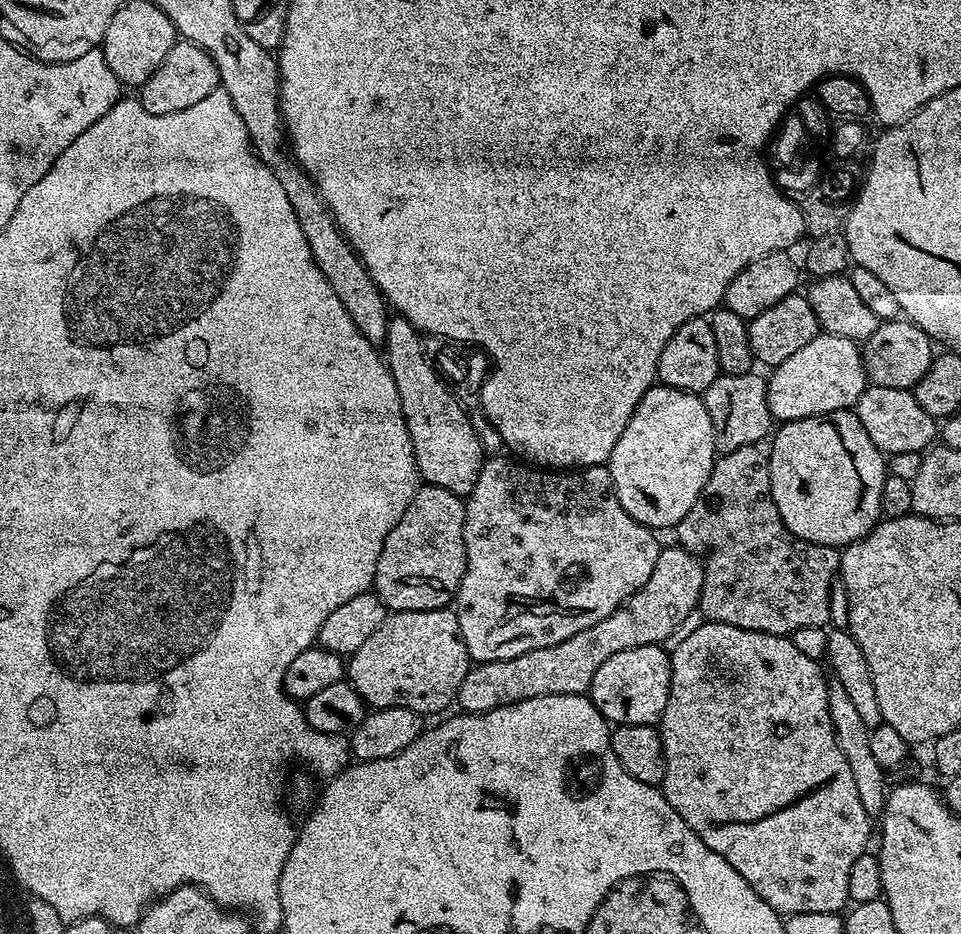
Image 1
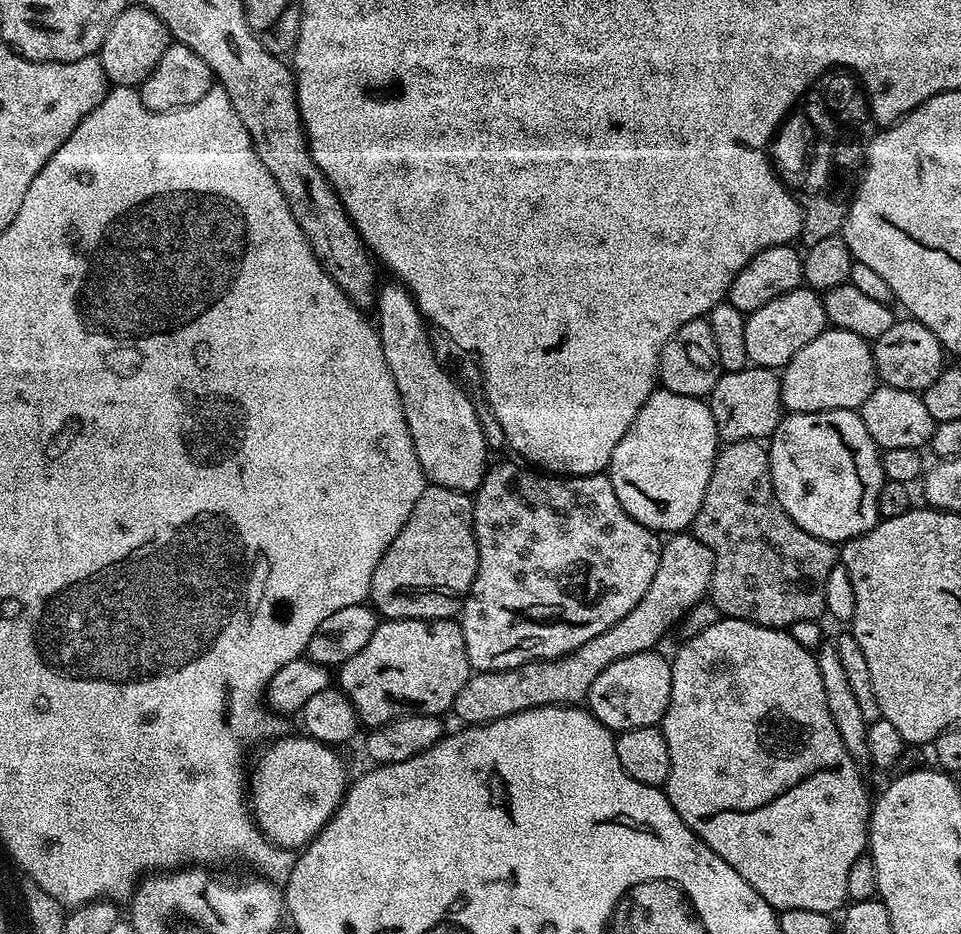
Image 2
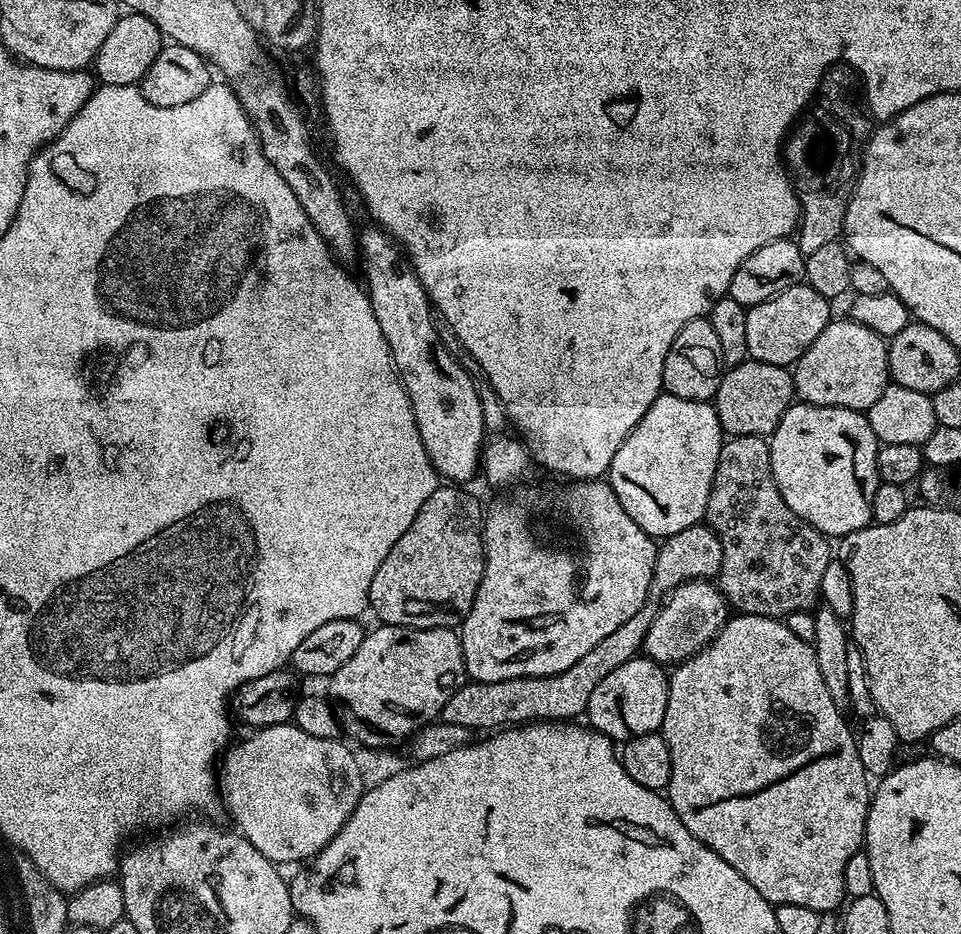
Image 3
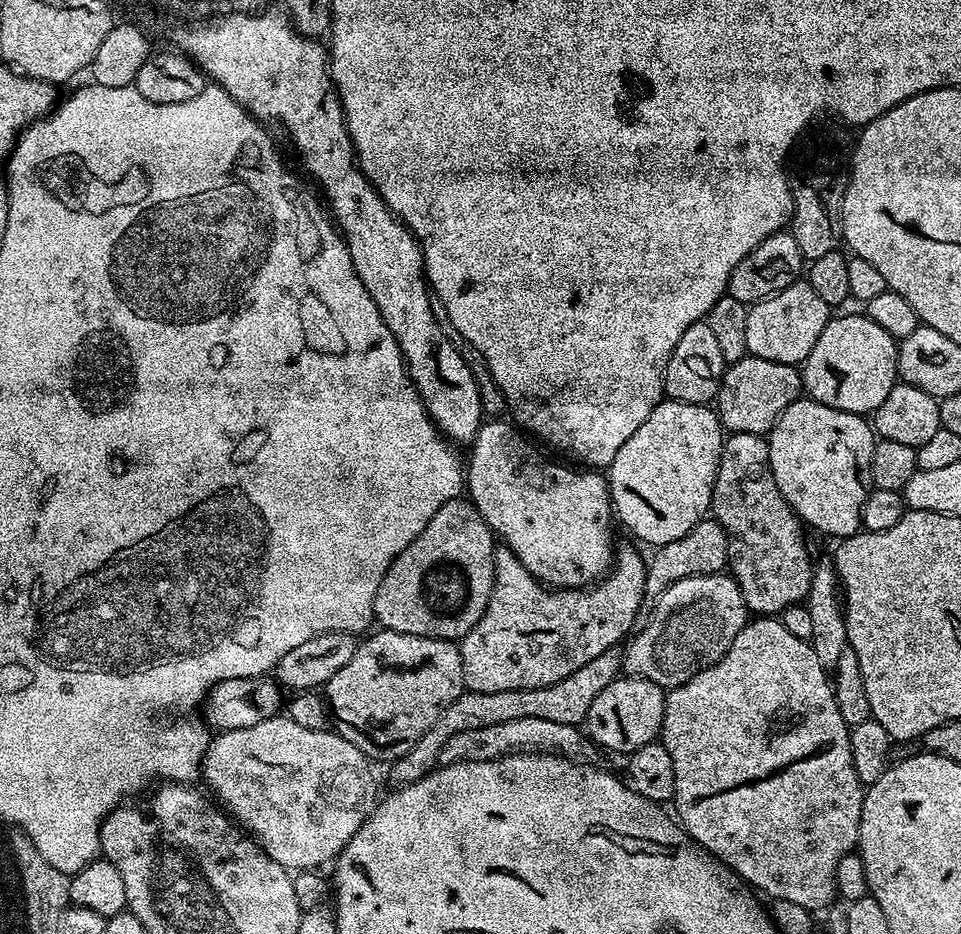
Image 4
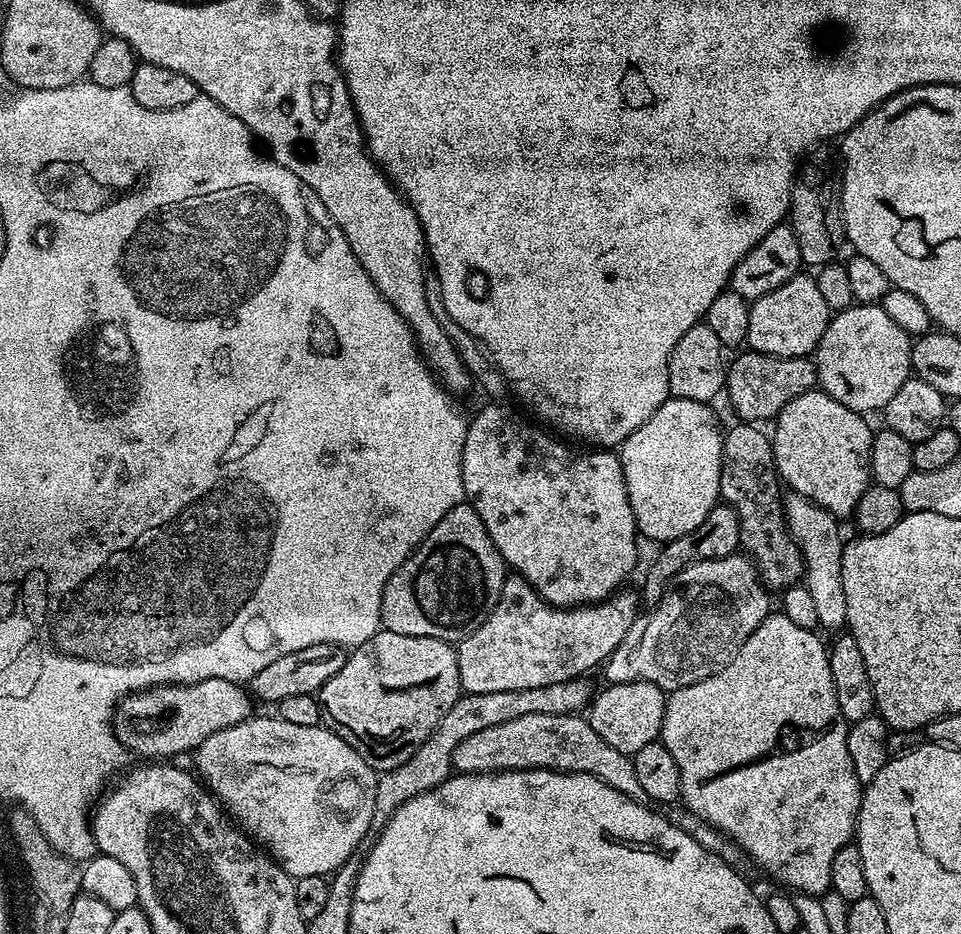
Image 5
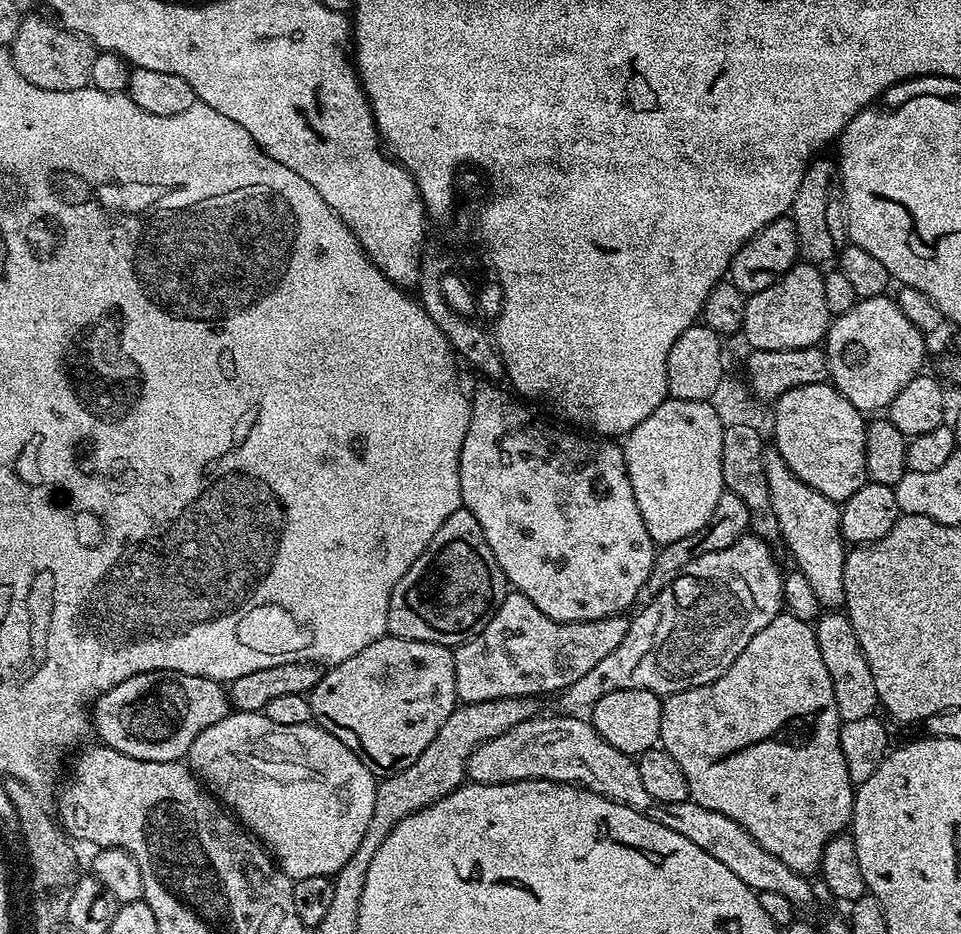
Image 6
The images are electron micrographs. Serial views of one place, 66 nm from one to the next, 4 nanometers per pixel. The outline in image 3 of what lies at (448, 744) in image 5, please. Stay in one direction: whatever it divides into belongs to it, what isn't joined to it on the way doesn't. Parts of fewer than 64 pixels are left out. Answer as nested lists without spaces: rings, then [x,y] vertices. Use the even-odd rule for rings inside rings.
[[[652,602],[644,604],[642,610],[638,610],[638,614],[634,614],[634,618],[630,618],[630,622],[618,626],[618,630],[614,630],[614,634],[602,638],[602,642],[598,642],[598,646],[594,646],[594,650],[590,650],[590,654],[578,658],[578,662],[574,662],[574,666],[570,666],[570,670],[566,670],[562,674],[510,678],[509,680],[503,680],[501,684],[465,682],[452,695],[450,702],[446,702],[446,706],[440,711],[439,719],[445,724],[457,724],[469,730],[475,730],[475,728],[492,728],[488,730],[496,730],[509,722],[516,726],[524,726],[529,722],[572,722],[575,721],[572,720],[575,716],[583,717],[588,710],[590,694],[594,694],[598,682],[602,682],[602,678],[606,678],[606,674],[618,670],[618,666],[622,666],[622,662],[630,662],[643,649],[644,639],[658,611],[657,605],[654,606],[654,604]]]

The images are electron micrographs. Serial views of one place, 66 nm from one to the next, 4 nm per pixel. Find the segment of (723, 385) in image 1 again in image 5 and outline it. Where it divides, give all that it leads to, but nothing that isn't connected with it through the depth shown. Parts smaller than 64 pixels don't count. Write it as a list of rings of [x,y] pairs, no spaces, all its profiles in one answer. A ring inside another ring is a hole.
[[[751,350],[741,351],[740,354],[726,368],[726,397],[741,421],[775,421],[778,413],[794,402],[798,394],[806,394],[817,387],[815,359],[807,356],[771,356]]]

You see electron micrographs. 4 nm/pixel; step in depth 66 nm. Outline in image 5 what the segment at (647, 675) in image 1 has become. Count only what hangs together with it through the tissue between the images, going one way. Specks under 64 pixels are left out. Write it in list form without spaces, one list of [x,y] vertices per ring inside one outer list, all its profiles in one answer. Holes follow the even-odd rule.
[[[626,682],[625,684],[608,684],[605,692],[597,691],[587,709],[588,725],[602,738],[602,742],[610,742],[614,750],[635,754],[642,746],[654,744],[660,740],[662,718],[664,717],[664,701],[666,693],[650,682]]]

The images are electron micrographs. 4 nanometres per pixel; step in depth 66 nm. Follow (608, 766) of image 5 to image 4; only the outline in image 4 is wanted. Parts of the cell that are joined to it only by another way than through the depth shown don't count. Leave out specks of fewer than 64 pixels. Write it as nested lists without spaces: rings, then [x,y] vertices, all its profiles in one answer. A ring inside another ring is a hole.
[[[523,716],[456,732],[442,746],[439,763],[446,765],[462,764],[469,760],[499,760],[512,752],[547,752],[564,758],[580,758],[587,748],[590,748],[589,741],[577,725],[552,722],[537,716]]]

